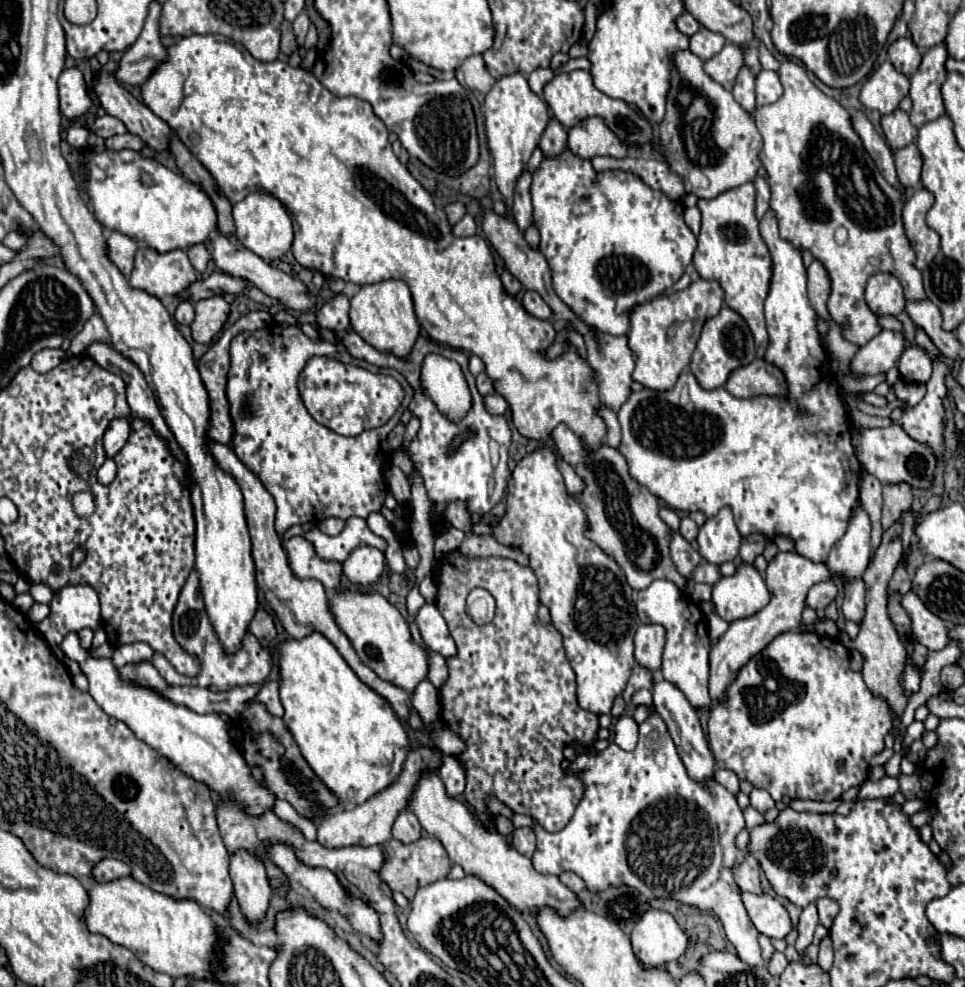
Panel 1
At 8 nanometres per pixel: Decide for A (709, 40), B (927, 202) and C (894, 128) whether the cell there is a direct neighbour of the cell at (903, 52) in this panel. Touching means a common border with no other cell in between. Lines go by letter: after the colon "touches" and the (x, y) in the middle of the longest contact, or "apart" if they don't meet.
A: apart
B: apart
C: apart

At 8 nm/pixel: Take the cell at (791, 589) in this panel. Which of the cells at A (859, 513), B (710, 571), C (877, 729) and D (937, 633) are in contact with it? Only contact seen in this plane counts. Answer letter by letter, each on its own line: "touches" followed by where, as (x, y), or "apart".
A: touches (829, 569)
B: apart
C: touches (750, 659)
D: apart

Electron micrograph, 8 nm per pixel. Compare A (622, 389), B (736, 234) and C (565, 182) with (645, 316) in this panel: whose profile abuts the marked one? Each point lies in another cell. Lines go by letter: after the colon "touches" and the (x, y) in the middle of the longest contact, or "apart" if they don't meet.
A: touches (633, 357)
B: touches (719, 283)
C: touches (638, 305)

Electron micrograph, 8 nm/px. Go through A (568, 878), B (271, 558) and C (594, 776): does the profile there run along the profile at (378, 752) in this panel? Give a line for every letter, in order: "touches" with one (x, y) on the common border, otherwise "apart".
A: apart
B: touches (351, 669)
C: apart

